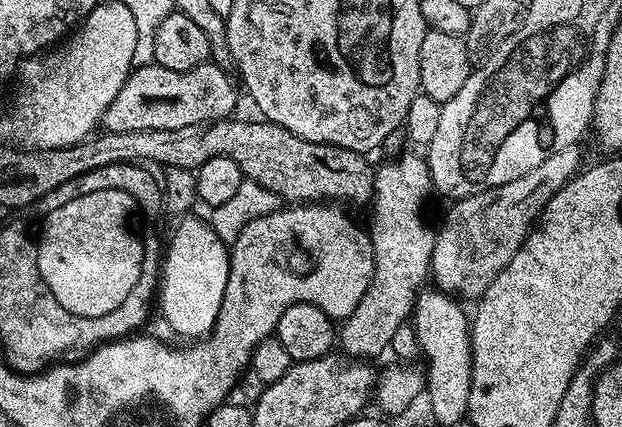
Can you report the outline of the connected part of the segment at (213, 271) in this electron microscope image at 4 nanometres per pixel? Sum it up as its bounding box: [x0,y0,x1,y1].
[157,217,231,341]

